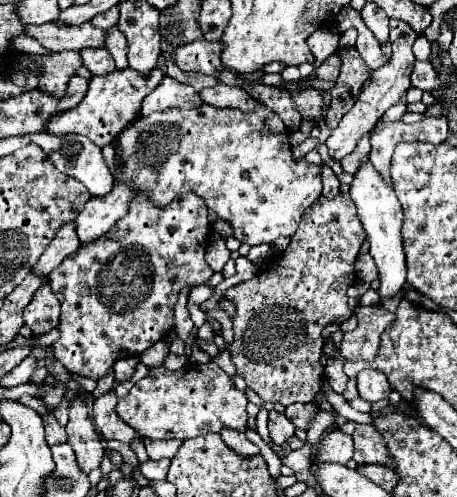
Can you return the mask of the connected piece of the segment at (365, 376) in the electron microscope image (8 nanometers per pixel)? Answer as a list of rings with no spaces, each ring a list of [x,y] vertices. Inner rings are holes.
[[[362,369],[358,375],[358,391],[360,391],[360,397],[370,401],[370,403],[376,403],[380,399],[388,399],[390,395],[390,385],[388,385],[388,379],[384,377],[382,371],[378,369]]]

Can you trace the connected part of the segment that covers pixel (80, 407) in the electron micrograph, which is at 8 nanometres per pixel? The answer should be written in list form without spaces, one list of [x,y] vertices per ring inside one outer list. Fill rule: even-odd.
[[[82,393],[70,401],[68,415],[70,415],[68,425],[66,425],[68,443],[78,457],[80,469],[84,473],[90,473],[92,469],[100,467],[104,449],[102,449],[100,435],[88,415],[88,405],[86,405]]]

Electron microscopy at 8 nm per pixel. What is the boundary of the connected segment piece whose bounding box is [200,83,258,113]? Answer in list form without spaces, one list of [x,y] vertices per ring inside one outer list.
[[[218,83],[218,89],[208,89],[206,93],[200,95],[204,103],[218,107],[218,109],[240,109],[240,111],[252,111],[258,107],[258,101],[250,97],[244,89],[240,87],[228,87],[224,83]]]

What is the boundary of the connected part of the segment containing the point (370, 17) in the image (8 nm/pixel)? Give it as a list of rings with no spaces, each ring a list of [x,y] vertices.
[[[370,1],[362,9],[362,19],[368,25],[368,29],[378,37],[378,41],[384,43],[386,37],[388,37],[388,21],[390,21],[386,17],[386,13],[382,13],[382,9],[378,9],[378,5],[374,5]]]

